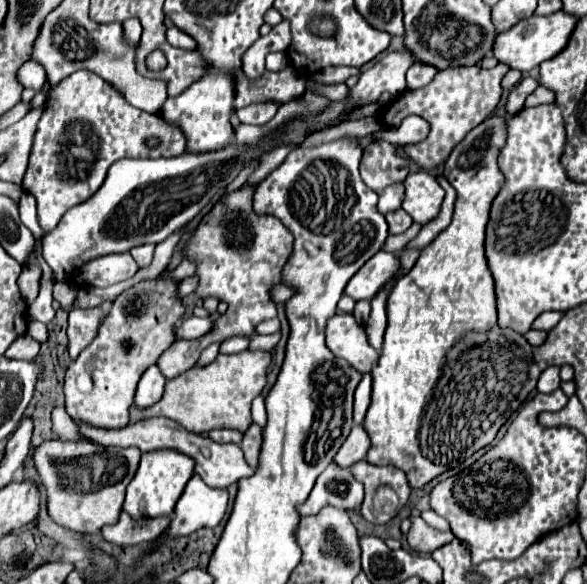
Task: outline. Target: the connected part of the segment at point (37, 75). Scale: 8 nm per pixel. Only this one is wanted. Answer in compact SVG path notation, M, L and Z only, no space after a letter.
M28 61L18 71L18 79L22 81L24 87L32 87L32 89L40 91L46 85L46 71L42 69L42 65L38 61Z

